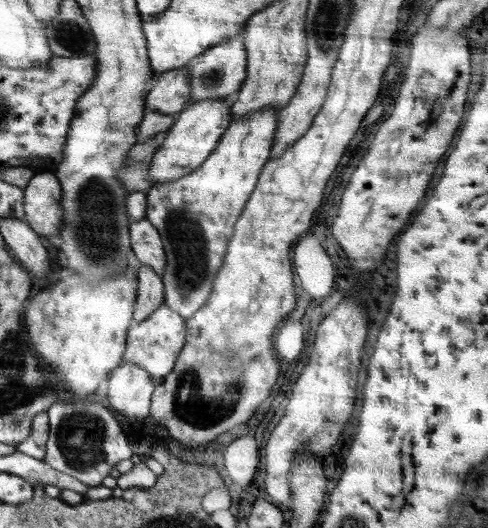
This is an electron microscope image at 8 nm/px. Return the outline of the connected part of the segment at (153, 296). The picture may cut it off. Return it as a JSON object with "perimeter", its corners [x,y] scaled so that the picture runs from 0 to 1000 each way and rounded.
{"perimeter":[[[291,502],[283,513],[281,570],[266,616],[279,617],[301,604],[336,570],[332,527],[311,506]]]}

